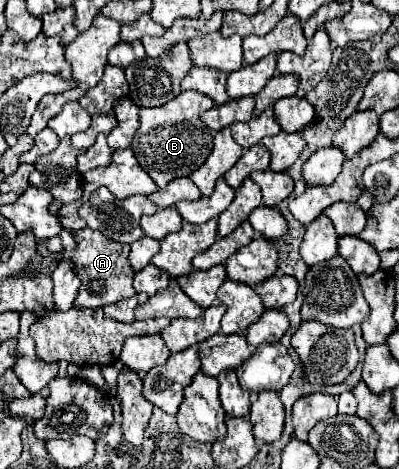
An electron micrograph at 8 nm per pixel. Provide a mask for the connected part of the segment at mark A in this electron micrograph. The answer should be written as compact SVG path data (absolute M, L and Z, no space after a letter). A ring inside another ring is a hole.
M63 228L59 238L63 244L63 250L57 252L57 260L69 258L81 280L75 306L97 308L97 306L105 306L111 302L119 302L123 298L131 298L135 294L135 290L133 290L135 272L127 260L127 254L129 254L127 244L113 242L113 240L105 238L101 232L91 230L91 228L83 228L83 230L65 230Z

